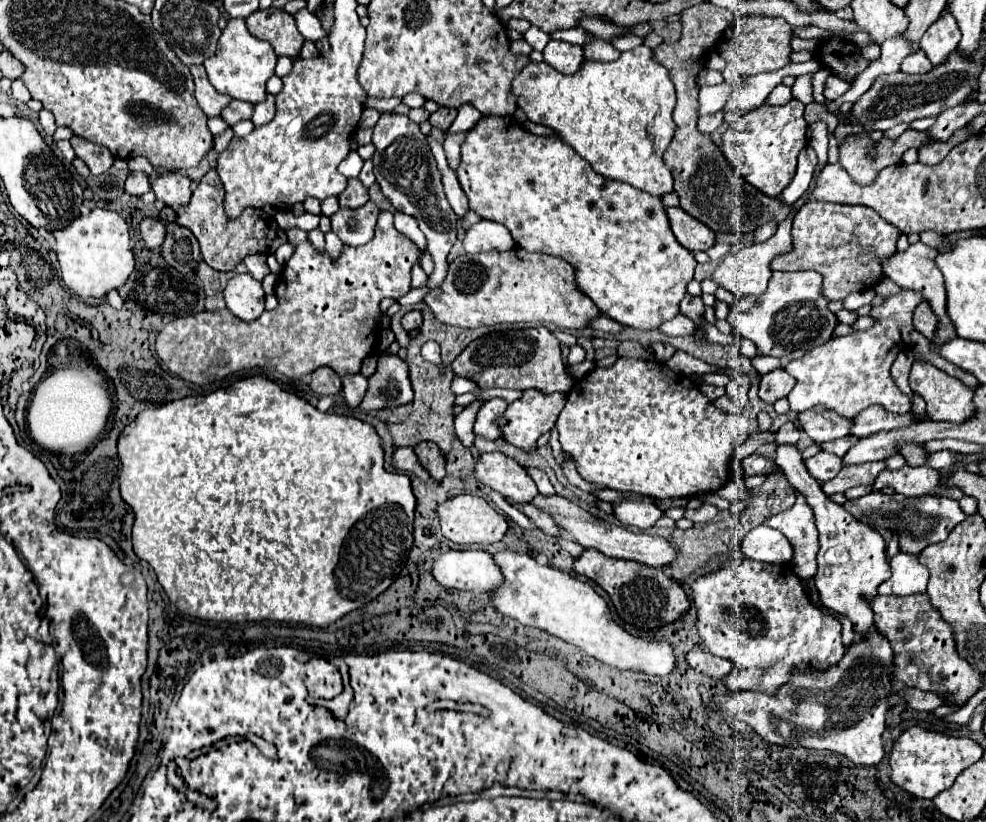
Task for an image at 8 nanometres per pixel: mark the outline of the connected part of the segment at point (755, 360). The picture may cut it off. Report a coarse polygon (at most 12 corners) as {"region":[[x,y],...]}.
{"region":[[753,356],[751,364],[759,374],[781,366],[777,358]]}

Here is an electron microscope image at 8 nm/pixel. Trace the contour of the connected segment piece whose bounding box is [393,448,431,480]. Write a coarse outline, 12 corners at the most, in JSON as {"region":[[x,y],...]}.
{"region":[[397,448],[393,466],[431,480],[413,448]]}

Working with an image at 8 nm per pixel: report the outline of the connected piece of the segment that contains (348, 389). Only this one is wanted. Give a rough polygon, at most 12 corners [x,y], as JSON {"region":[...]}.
{"region":[[363,374],[343,376],[343,396],[351,408],[367,392]]}

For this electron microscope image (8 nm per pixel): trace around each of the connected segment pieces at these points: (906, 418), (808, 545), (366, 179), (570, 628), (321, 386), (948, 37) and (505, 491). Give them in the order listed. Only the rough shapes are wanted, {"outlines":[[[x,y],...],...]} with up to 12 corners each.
{"outlines":[[[869,406],[855,422],[853,436],[915,424],[915,412],[891,414]],[[799,494],[795,506],[765,518],[795,548],[791,568],[813,578],[817,528],[811,506]],[[365,160],[359,180],[365,188],[375,182],[373,162]],[[495,552],[503,616],[619,670],[667,676],[669,640],[629,634],[591,584]],[[331,368],[311,374],[311,390],[339,394],[341,378]],[[945,10],[923,34],[921,50],[937,66],[961,40]],[[503,452],[481,454],[475,478],[517,504],[537,486]]]}

